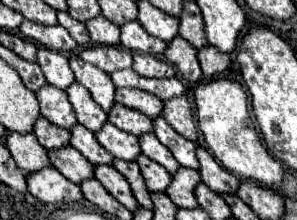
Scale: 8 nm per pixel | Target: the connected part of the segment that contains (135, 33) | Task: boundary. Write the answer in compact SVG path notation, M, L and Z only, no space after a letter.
M136 20L128 22L120 28L120 42L124 42L124 46L130 52L144 52L144 54L154 54L160 56L166 50L166 42L160 38L152 38Z

